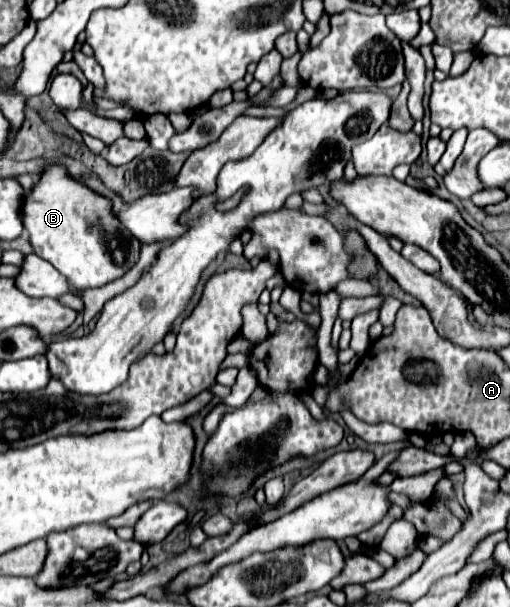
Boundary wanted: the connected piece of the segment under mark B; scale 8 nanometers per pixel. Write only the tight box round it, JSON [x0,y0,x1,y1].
[21,164,141,290]

